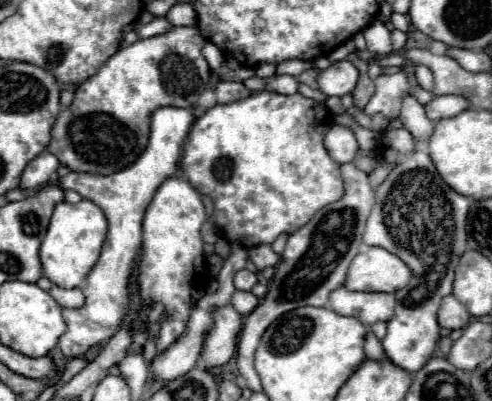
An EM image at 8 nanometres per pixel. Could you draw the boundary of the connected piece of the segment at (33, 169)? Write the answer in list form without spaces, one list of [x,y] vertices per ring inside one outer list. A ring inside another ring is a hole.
[[[42,152],[38,154],[38,158],[34,158],[26,170],[22,172],[22,178],[20,178],[20,188],[30,188],[30,190],[36,190],[40,186],[46,186],[52,178],[56,178],[56,168],[58,168],[58,158],[54,158],[54,154],[50,152]]]

